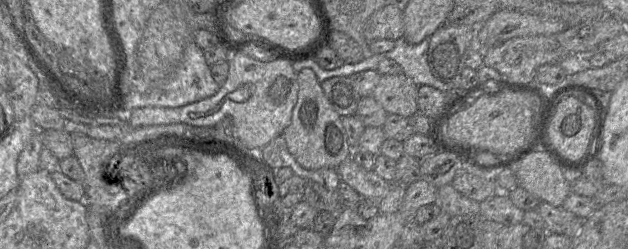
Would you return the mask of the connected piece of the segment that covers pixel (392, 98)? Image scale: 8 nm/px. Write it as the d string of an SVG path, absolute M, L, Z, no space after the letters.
M403 72L381 75L371 96L388 114L411 117L418 112L418 85Z

